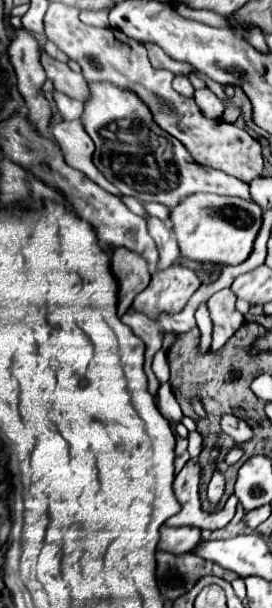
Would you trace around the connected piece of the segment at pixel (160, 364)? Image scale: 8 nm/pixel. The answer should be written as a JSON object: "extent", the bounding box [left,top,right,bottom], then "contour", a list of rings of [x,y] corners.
{"extent":[152,351,170,383],"contour":[[[158,351],[158,353],[156,353],[154,363],[152,363],[152,369],[154,369],[154,375],[158,377],[160,383],[168,381],[170,371],[168,371],[168,359],[166,359],[166,353],[164,353],[164,351]]]}

